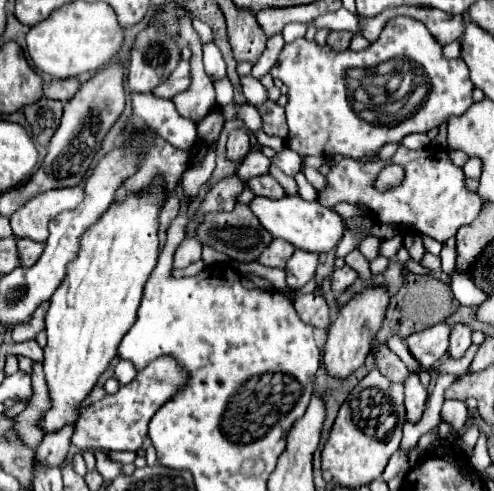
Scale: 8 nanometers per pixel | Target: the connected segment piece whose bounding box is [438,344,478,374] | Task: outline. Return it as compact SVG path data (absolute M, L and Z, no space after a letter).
M470 346L468 348L468 352L464 354L464 358L460 358L460 360L452 360L452 358L446 358L446 360L442 360L440 362L440 366L438 366L438 370L444 374L444 372L448 372L448 374L466 374L468 372L468 368L470 368L470 364L472 364L472 360L474 360L474 354L476 354L476 350L478 350L478 346Z

